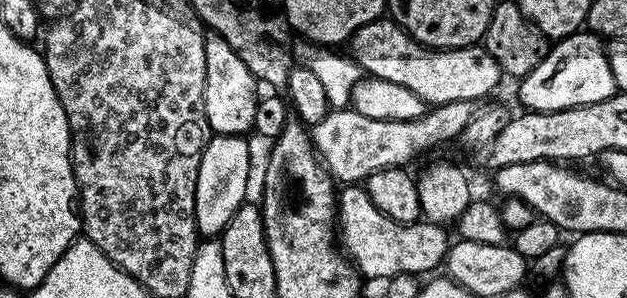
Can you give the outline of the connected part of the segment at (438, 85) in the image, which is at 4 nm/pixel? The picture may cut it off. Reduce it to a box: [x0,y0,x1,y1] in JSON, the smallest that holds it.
[347,17,503,107]

